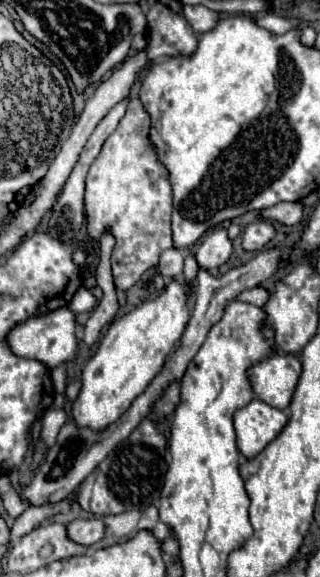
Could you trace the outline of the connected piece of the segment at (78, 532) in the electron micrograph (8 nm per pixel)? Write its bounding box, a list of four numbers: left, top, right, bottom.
[68,518,106,546]

